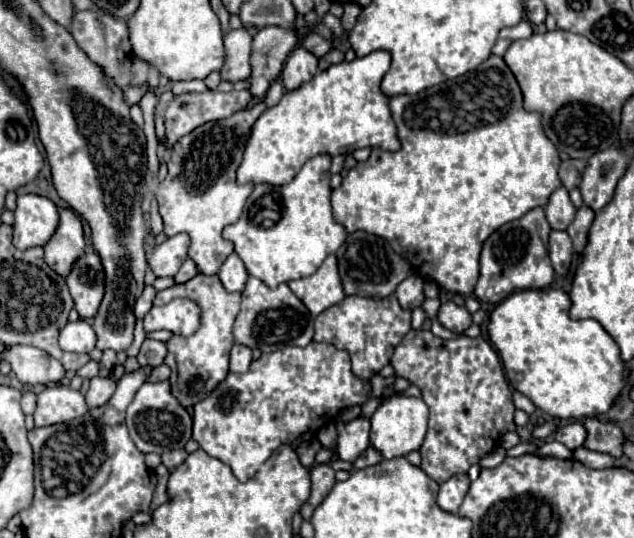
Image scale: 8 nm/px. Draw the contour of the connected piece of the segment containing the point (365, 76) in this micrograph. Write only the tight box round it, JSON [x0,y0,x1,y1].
[238,50,400,186]

